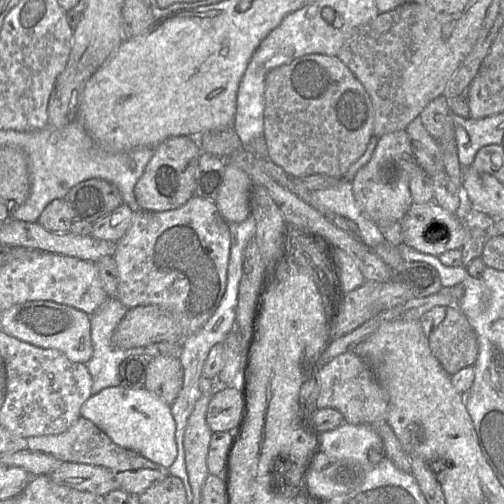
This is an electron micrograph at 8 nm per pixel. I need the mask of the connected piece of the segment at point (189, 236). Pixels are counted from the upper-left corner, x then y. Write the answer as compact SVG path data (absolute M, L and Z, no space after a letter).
M193 196L183 206L173 210L136 209L128 231L116 242L112 256L118 271L116 298L127 309L156 305L169 311L181 324L184 337L189 337L209 320L225 294L230 246L229 225L219 213L215 201Z

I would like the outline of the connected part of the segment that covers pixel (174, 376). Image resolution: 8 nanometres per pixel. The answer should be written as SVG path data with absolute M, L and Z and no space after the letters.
M157 356L149 359L144 389L171 406L182 385L183 369L179 358Z

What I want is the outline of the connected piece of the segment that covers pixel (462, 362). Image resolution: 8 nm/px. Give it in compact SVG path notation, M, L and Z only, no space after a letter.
M455 306L447 307L444 320L428 336L428 341L432 354L449 375L473 366L477 359L477 335Z

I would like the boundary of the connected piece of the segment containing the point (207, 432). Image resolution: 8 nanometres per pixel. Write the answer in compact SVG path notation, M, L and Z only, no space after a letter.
M202 394L187 420L183 437L185 464L194 497L200 497L208 476L207 455L212 431L206 423L206 411L213 394Z

